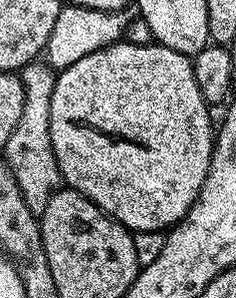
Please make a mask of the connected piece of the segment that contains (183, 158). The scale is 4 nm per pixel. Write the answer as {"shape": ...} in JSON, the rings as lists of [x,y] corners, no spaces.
{"shape":[[[117,42],[102,50],[94,50],[94,54],[86,54],[86,58],[74,62],[74,66],[59,69],[54,94],[50,98],[50,142],[54,146],[54,158],[58,158],[58,170],[64,175],[64,184],[67,187],[81,192],[86,199],[95,202],[97,208],[133,233],[163,233],[173,224],[177,224],[190,210],[190,206],[194,206],[206,182],[217,134],[214,120],[212,124],[212,112],[213,109],[206,102],[206,98],[202,98],[202,90],[198,90],[198,78],[194,76],[191,56],[168,49],[157,42],[146,46]]]}

